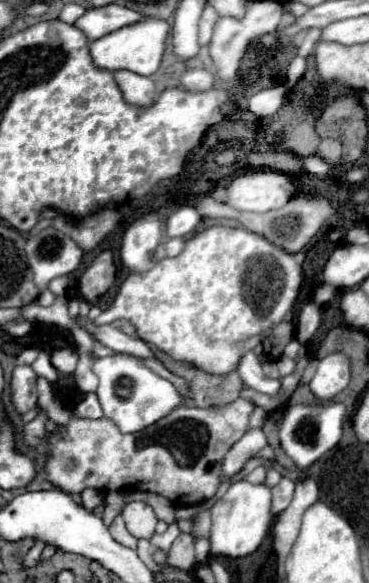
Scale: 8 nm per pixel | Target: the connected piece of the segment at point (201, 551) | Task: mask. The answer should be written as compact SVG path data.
M199 540L199 542L195 544L195 558L197 558L197 564L205 566L207 560L209 560L209 554L211 554L209 540Z

